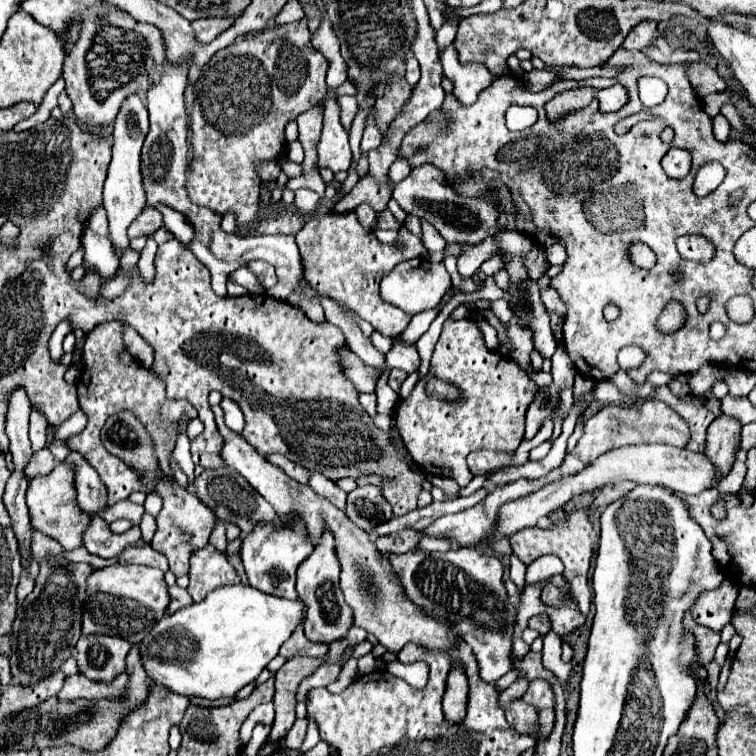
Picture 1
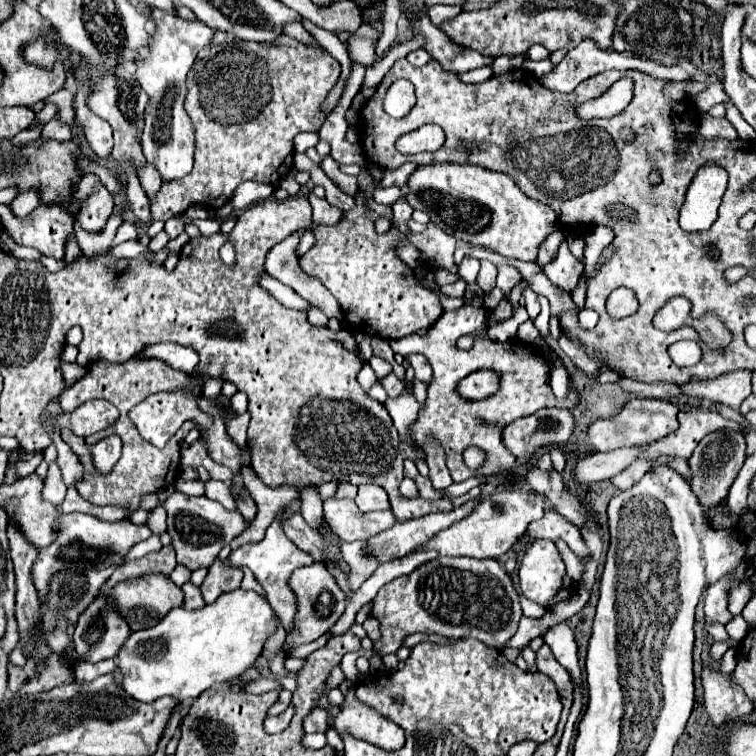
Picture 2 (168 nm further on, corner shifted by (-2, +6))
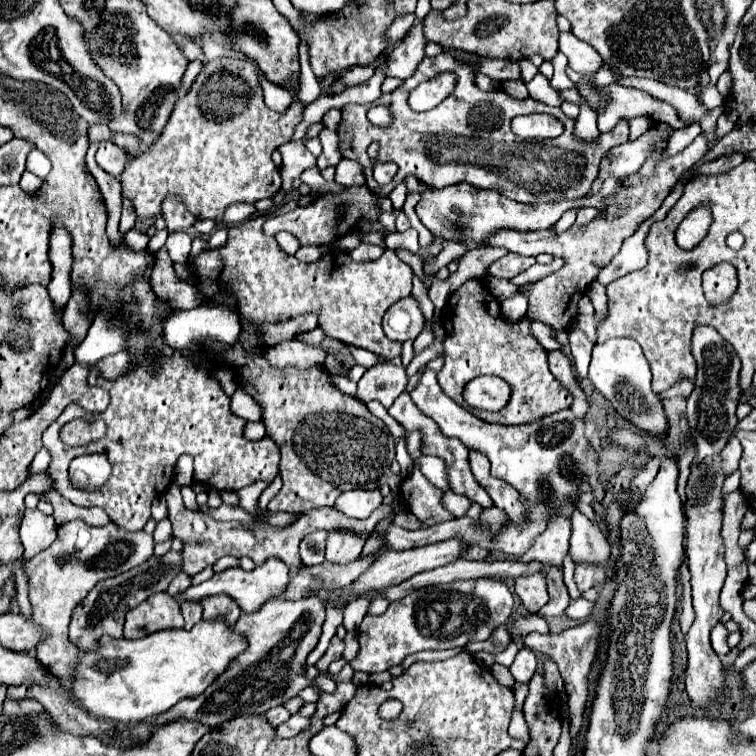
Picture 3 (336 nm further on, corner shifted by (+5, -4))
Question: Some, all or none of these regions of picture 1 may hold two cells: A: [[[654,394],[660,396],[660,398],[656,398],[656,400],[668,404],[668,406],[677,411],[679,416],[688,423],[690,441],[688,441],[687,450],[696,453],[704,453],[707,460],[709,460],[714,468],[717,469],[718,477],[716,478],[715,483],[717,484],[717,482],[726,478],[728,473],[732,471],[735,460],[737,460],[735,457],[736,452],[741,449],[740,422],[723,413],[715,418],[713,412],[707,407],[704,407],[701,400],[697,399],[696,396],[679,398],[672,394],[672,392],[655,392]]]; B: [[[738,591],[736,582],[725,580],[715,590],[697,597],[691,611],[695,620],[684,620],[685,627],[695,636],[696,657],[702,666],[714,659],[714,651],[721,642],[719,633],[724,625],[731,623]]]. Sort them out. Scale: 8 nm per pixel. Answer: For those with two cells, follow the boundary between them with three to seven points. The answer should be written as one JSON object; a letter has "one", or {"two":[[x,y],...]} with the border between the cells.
{"A":{"two":[[715,418],[706,430],[703,452]]},"B":{"two":[[694,621],[707,627],[719,632]]}}

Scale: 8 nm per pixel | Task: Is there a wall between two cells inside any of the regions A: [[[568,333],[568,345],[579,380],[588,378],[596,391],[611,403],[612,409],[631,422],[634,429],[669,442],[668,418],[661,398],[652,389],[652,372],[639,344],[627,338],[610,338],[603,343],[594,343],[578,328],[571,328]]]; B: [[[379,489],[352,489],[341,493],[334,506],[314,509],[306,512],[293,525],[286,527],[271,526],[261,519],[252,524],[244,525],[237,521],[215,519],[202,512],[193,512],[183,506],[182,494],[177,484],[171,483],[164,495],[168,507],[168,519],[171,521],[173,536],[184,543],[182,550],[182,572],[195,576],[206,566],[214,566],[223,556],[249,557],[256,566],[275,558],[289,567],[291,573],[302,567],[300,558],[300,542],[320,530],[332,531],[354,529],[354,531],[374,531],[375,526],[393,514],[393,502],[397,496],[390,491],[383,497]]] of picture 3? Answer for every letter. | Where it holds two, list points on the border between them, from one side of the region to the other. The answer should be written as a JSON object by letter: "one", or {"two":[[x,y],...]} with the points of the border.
{"A":{"two":[[595,343],[591,350],[587,367],[588,377]]},"B":{"two":[[383,497],[378,506],[364,519],[348,518],[332,507]]}}

